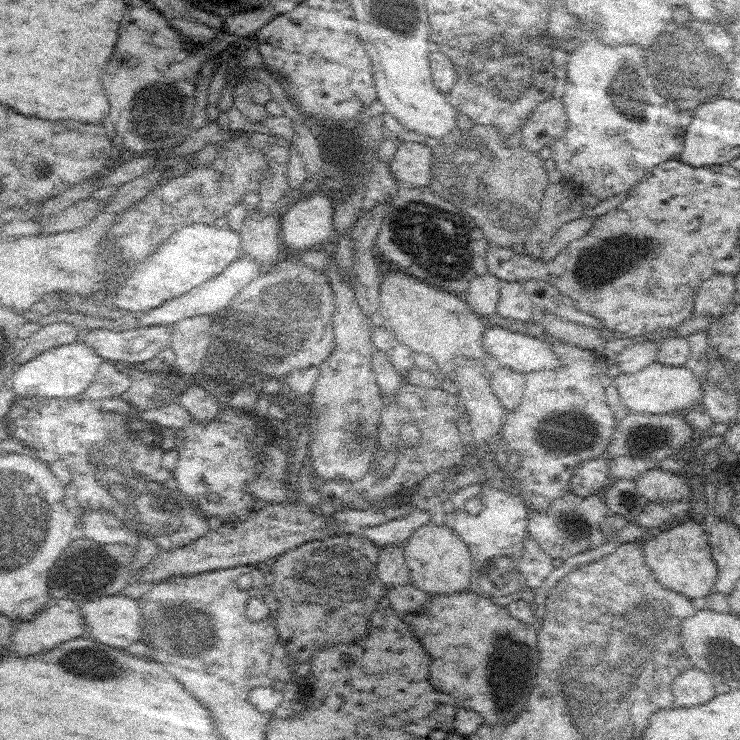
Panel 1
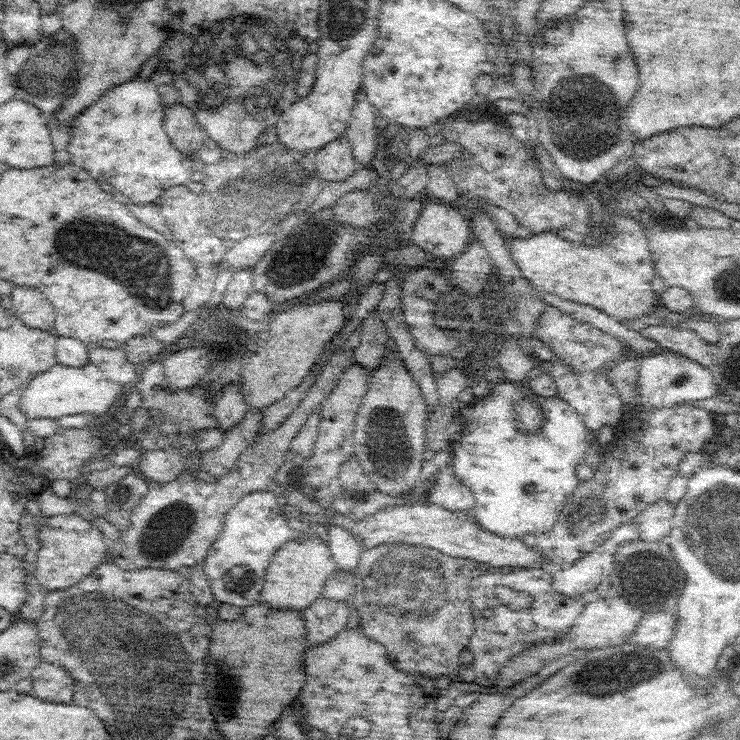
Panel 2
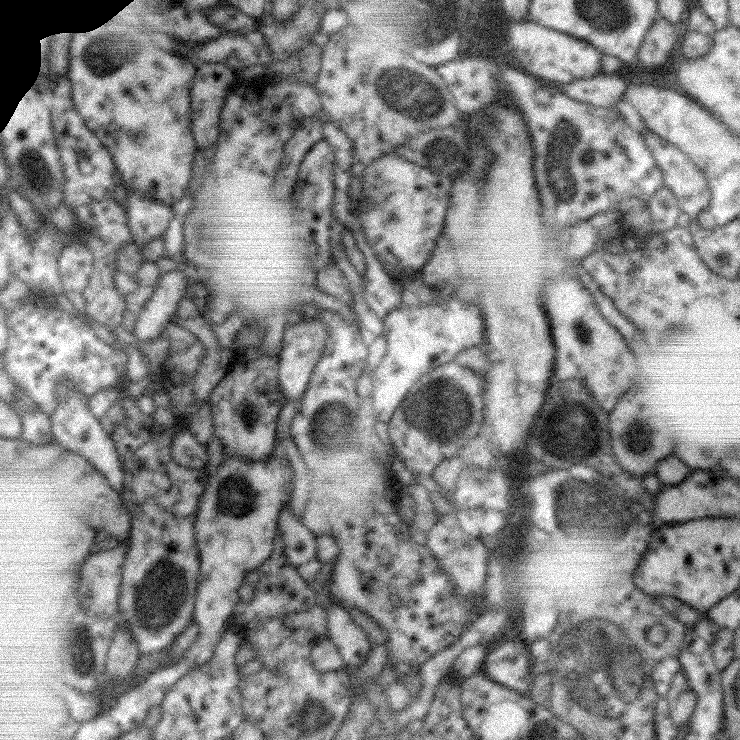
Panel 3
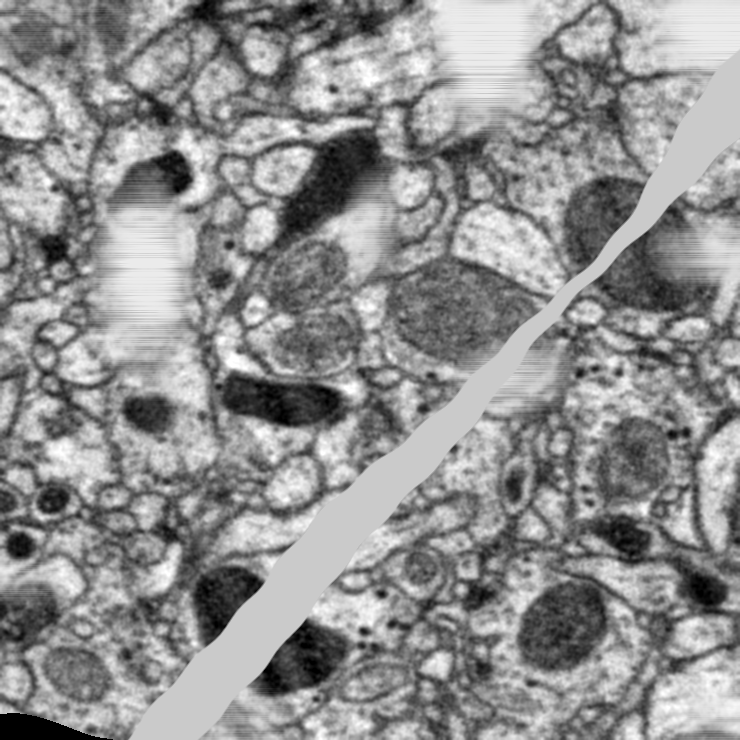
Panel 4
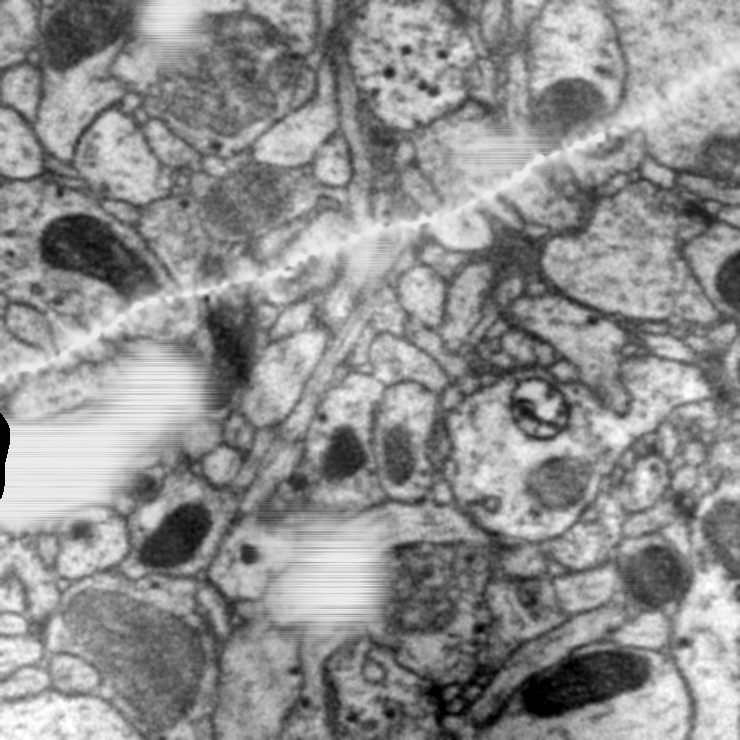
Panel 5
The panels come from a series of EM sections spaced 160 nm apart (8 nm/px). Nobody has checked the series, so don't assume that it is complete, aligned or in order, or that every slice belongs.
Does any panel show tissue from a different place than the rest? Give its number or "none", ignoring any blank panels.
3

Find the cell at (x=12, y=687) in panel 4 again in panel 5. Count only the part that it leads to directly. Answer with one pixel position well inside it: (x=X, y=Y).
(x=68, y=674)

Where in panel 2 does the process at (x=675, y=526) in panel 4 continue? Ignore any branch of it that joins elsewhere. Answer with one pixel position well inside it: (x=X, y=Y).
(x=583, y=576)

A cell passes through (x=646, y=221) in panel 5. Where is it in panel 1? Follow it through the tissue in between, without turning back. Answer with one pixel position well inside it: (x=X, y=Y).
(x=197, y=252)

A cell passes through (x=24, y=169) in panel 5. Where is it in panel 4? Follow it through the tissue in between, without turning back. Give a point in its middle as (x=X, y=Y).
(x=13, y=110)

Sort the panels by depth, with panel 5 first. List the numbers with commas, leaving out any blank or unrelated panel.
5, 2, 1, 4

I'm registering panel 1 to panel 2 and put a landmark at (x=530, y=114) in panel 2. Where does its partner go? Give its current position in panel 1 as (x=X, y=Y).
(x=209, y=114)

